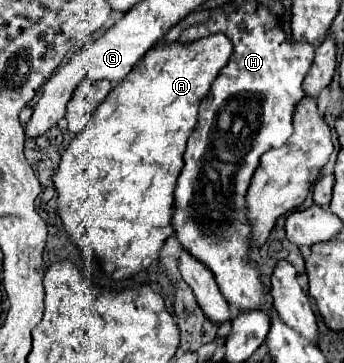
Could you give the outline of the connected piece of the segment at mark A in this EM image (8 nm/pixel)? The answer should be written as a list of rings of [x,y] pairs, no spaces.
[[[223,34],[205,36],[205,38],[201,38],[197,42],[191,42],[191,44],[185,44],[185,46],[179,44],[179,42],[173,42],[173,44],[167,44],[167,46],[165,44],[155,46],[153,50],[147,52],[145,60],[139,62],[133,68],[133,72],[119,86],[115,86],[111,90],[109,98],[105,98],[105,102],[101,102],[101,106],[95,110],[95,122],[93,122],[93,126],[89,126],[81,134],[73,136],[73,140],[69,142],[69,148],[61,154],[61,164],[59,164],[57,172],[53,174],[53,186],[55,186],[55,192],[57,192],[57,212],[59,212],[59,218],[63,222],[63,230],[69,236],[71,244],[79,248],[81,261],[85,267],[98,263],[101,266],[101,270],[105,272],[105,276],[109,276],[113,280],[123,280],[123,278],[129,278],[129,276],[135,276],[135,274],[143,272],[153,260],[159,258],[165,240],[169,236],[173,236],[173,224],[171,224],[173,204],[175,204],[173,190],[175,190],[177,178],[179,178],[179,172],[183,168],[183,152],[185,152],[187,138],[193,132],[193,126],[197,124],[197,110],[199,110],[201,100],[205,98],[205,94],[211,88],[213,76],[217,76],[219,70],[225,66],[225,62],[231,56],[231,50],[233,50],[233,44]]]

